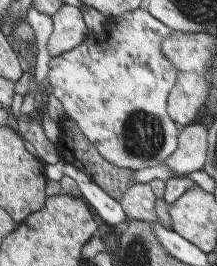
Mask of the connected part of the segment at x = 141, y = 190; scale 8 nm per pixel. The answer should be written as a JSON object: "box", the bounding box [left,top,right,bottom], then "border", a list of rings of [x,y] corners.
{"box":[118,183,160,223],"border":[[[136,183],[118,197],[124,212],[127,214],[126,222],[140,220],[147,223],[160,222],[156,212],[157,196],[149,184]]]}

